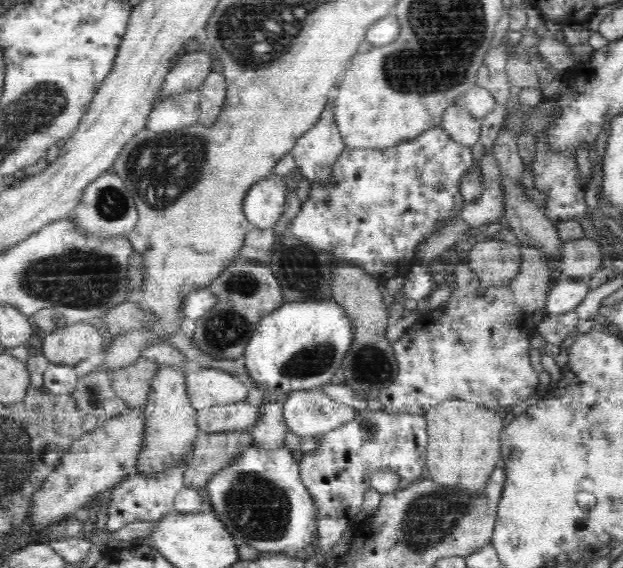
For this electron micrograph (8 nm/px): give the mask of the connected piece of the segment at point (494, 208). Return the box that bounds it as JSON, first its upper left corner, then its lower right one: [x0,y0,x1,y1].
[460,153,505,229]

